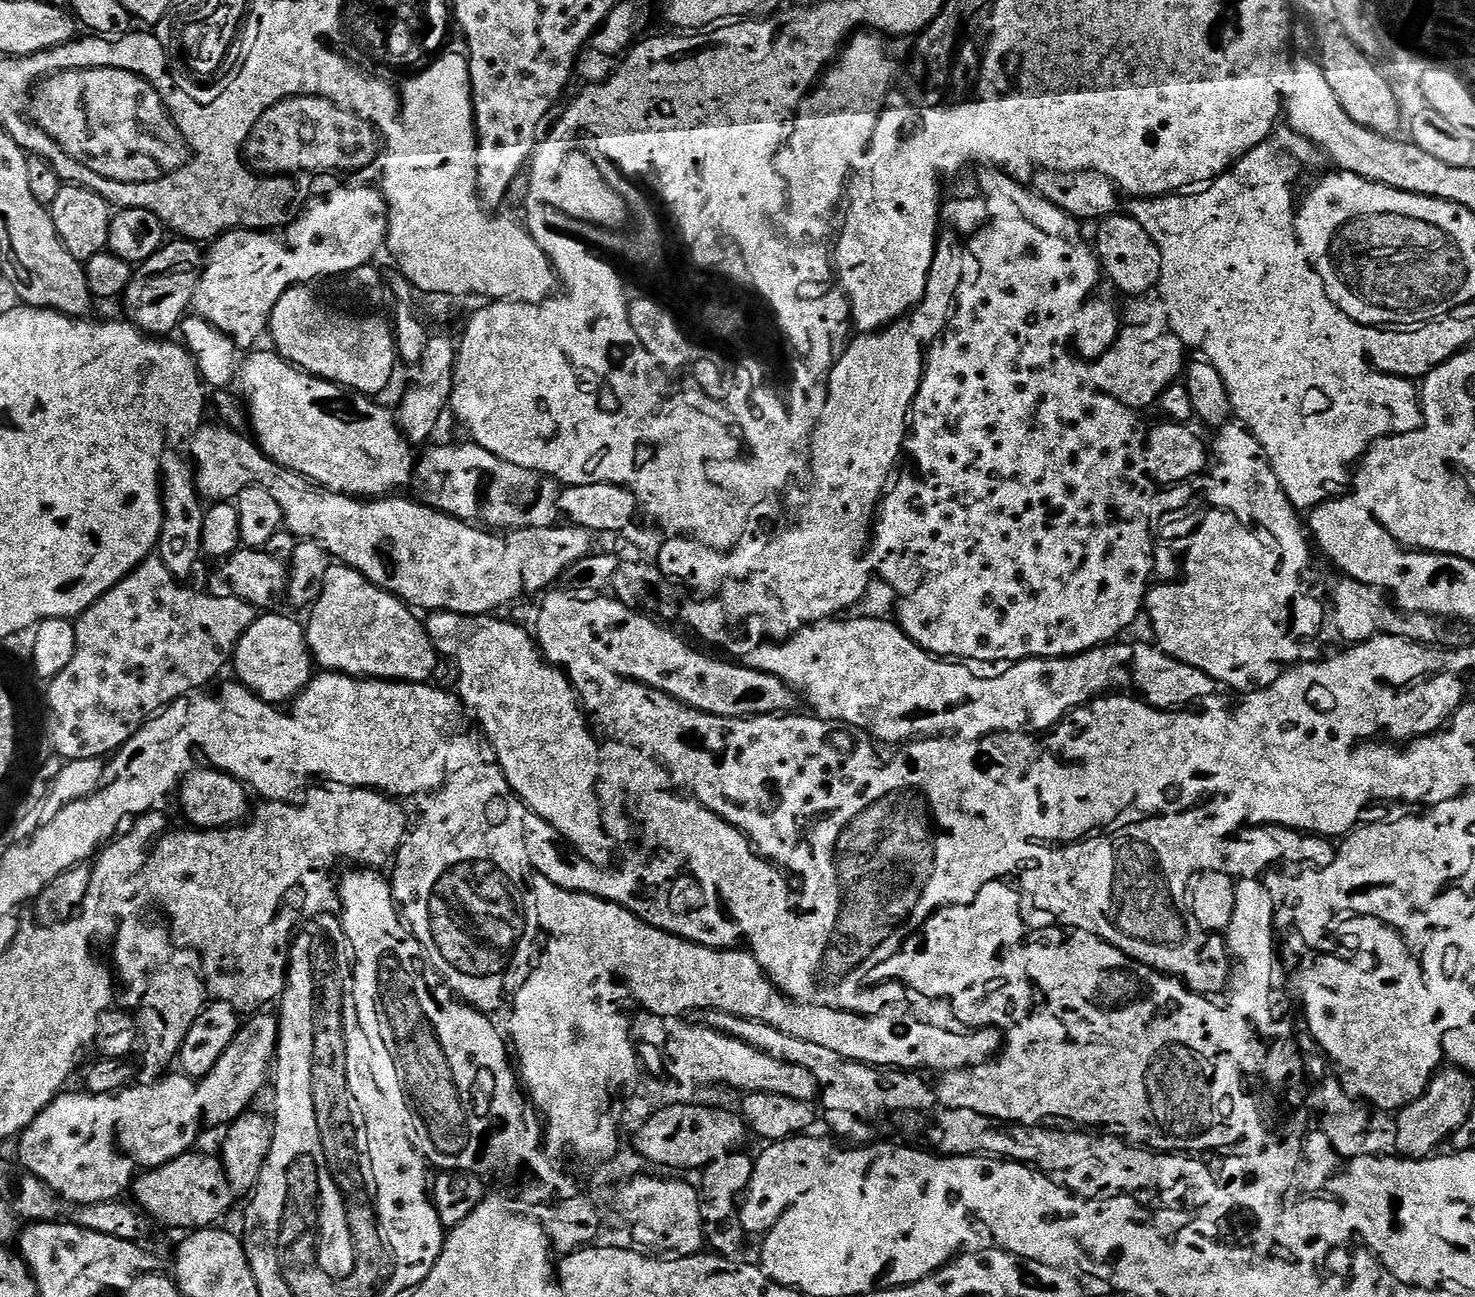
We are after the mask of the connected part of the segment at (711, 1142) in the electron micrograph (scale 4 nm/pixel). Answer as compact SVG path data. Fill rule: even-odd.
M696 1104L672 1105L669 1108L658 1110L640 1131L635 1133L635 1151L644 1157L649 1165L661 1164L664 1168L697 1168L703 1170L708 1164L739 1149L744 1140L746 1125L739 1115L727 1108L710 1108Z

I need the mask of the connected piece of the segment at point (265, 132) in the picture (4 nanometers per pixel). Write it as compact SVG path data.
M291 96L270 106L258 118L242 156L257 174L310 174L360 172L368 168L382 152L382 140L377 129L361 116L340 109L321 96Z

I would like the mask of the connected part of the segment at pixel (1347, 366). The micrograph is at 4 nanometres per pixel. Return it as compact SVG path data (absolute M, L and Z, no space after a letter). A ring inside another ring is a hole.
M1269 138L1254 150L1250 150L1227 172L1217 176L1203 190L1196 190L1191 194L1173 194L1159 198L1136 198L1131 201L1132 205L1126 208L1126 212L1127 215L1135 218L1142 226L1142 230L1146 230L1146 234L1150 234L1150 238L1156 243L1162 254L1162 274L1158 293L1160 292L1160 300L1164 303L1163 315L1168 317L1172 324L1175 324L1176 332L1185 338L1185 349L1192 351L1193 348L1196 354L1212 363L1214 370L1218 370L1218 374L1222 374L1222 382L1226 382L1226 390L1230 394L1235 419L1244 424L1252 432L1254 438L1261 443L1262 450L1265 451L1266 458L1272 464L1278 482L1281 483L1294 508L1311 510L1317 504L1321 504L1323 500L1329 499L1330 492L1327 492L1327 488L1336 488L1339 484L1346 483L1347 480L1349 483L1350 473L1364 459L1365 452L1377 440L1387 436L1401 436L1407 432L1419 433L1424 416L1420 394L1413 381L1379 372L1372 366L1371 360L1368 359L1365 325L1355 324L1340 309L1340 306L1332 301L1332 297L1328 295L1328 287L1324 285L1324 279L1306 259L1304 249L1300 246L1300 240L1296 237L1297 205L1294 200L1292 204L1291 180L1296 176L1296 167L1299 166L1300 160L1304 164L1315 162L1316 156L1318 157L1316 145L1303 138L1292 138L1288 148L1283 148L1274 141L1275 139Z

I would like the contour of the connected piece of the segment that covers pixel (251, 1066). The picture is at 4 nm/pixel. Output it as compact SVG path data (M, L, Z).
M252 1014L243 1021L242 1027L230 1046L218 1058L214 1070L199 1081L199 1105L203 1109L203 1123L227 1126L253 1107L252 1099L260 1087L270 1080L270 1069L276 1059L276 1044L279 1042L279 1026L275 1015Z

